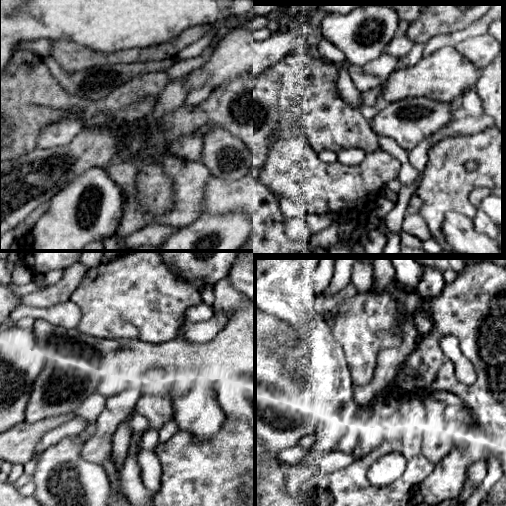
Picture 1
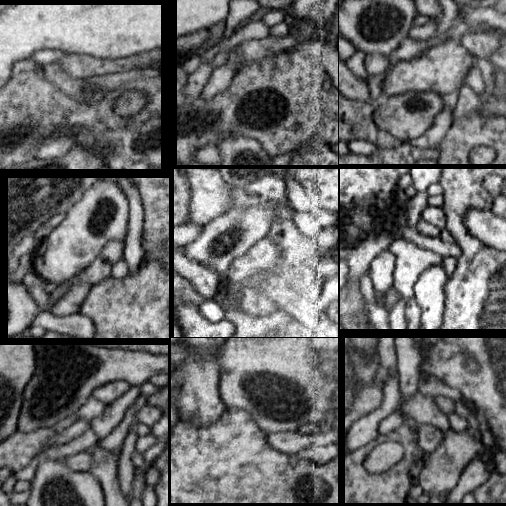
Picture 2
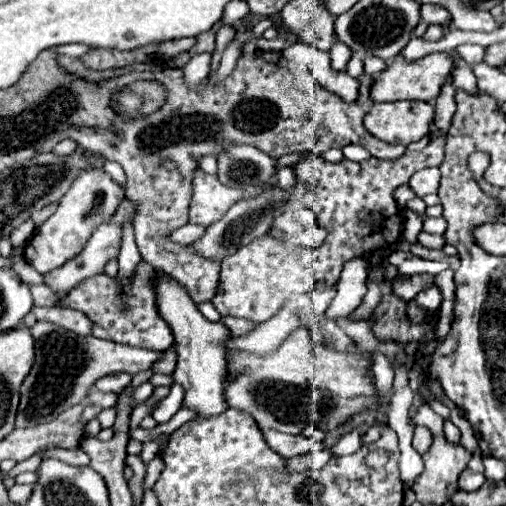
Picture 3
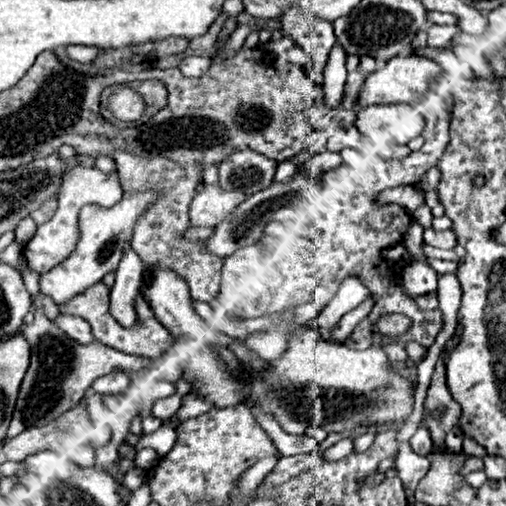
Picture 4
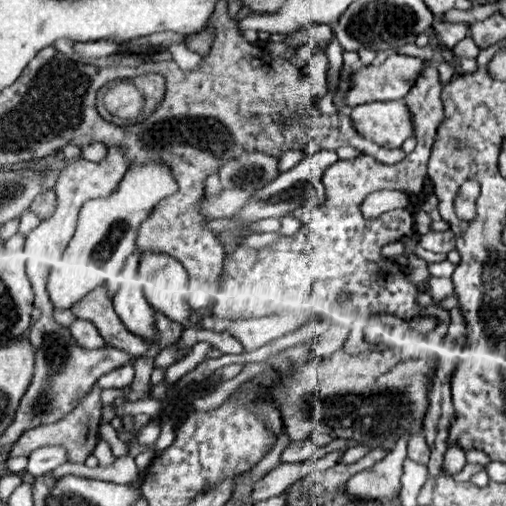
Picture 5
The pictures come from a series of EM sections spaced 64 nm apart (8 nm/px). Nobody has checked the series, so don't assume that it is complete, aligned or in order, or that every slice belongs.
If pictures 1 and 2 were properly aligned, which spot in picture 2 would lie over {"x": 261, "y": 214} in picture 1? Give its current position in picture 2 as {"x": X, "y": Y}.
{"x": 276, "y": 209}

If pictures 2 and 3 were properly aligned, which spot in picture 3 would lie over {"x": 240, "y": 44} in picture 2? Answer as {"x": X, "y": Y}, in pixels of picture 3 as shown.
{"x": 233, "y": 49}

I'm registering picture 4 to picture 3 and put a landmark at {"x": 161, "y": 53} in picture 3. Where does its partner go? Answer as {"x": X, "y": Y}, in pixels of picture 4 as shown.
{"x": 159, "y": 55}

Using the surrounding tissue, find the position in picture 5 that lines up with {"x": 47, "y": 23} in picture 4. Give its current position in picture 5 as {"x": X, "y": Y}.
{"x": 46, "y": 20}

